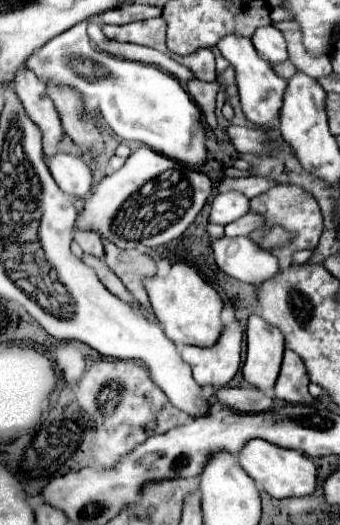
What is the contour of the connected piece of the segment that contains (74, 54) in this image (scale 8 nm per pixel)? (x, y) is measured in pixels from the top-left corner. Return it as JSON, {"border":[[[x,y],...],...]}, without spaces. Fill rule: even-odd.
{"border":[[[97,18],[75,24],[71,30],[49,40],[39,52],[29,56],[25,62],[41,80],[51,80],[55,84],[79,88],[91,88],[99,102],[99,110],[109,128],[123,140],[133,140],[149,146],[151,150],[185,164],[187,168],[199,170],[205,164],[205,126],[201,120],[201,110],[193,104],[191,96],[181,88],[181,84],[167,72],[147,66],[141,62],[131,62],[103,54],[95,50],[83,30]]]}

